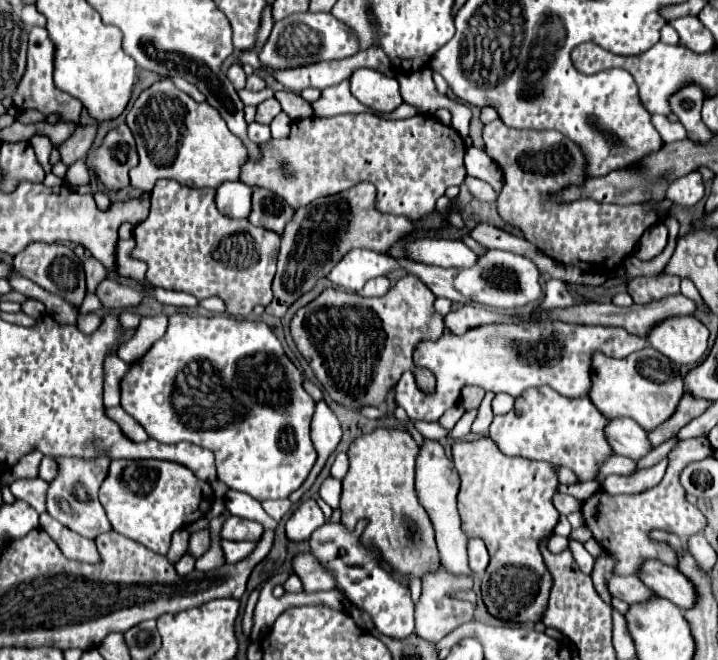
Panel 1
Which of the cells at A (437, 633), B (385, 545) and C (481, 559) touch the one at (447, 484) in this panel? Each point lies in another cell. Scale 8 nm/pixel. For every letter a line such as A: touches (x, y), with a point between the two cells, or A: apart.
A: touches (453, 572)
B: touches (424, 506)
C: touches (467, 558)

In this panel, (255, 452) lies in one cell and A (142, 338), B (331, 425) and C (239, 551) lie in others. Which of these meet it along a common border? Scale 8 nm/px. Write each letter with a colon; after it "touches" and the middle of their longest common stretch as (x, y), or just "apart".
A: touches (156, 342)
B: touches (313, 446)
C: apart

